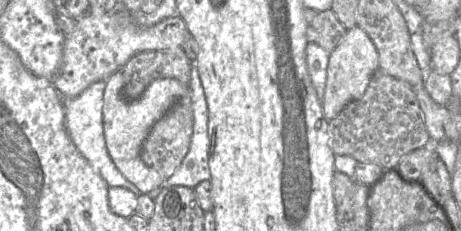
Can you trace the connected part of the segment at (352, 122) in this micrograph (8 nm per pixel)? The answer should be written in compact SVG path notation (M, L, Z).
M377 71L363 94L350 102L340 114L329 123L329 145L335 155L348 155L358 162L374 163L383 169L397 167L401 158L409 152L425 147L431 140L424 122L415 89L407 82Z

